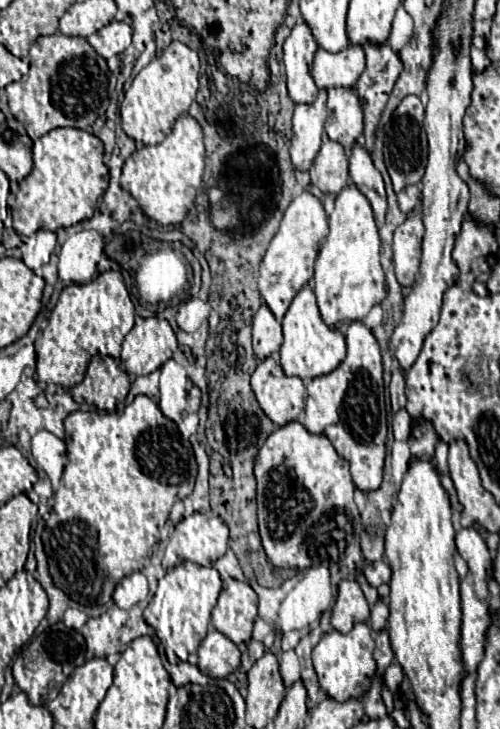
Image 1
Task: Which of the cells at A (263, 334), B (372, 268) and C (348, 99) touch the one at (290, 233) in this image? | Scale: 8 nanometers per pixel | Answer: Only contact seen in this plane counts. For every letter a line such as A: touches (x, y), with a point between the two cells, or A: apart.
A: touches (271, 311)
B: touches (319, 249)
C: apart

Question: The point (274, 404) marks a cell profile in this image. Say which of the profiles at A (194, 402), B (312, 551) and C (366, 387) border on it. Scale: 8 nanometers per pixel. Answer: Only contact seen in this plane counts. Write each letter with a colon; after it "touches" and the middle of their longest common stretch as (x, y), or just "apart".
A: apart
B: touches (286, 422)
C: touches (306, 394)

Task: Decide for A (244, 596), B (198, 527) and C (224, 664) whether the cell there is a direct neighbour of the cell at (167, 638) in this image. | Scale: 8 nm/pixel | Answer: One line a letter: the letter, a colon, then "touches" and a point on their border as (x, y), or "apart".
A: touches (215, 603)
B: touches (194, 562)
C: touches (203, 638)

